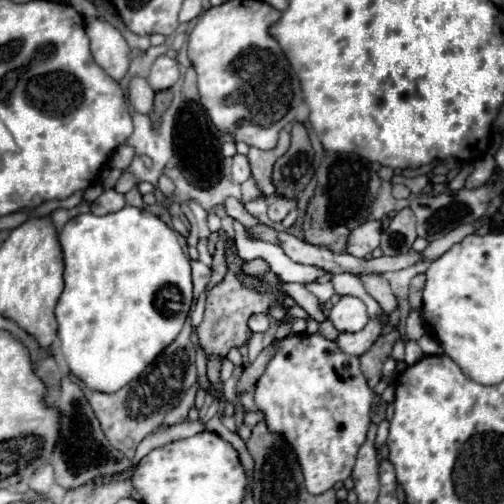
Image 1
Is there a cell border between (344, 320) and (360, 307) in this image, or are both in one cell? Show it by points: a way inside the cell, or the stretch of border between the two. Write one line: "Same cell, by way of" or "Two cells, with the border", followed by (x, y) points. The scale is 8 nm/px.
Same cell, by way of (345, 318)

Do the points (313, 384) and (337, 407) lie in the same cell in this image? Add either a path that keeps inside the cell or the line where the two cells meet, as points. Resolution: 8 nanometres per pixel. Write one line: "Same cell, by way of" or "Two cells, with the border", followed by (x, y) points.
Same cell, by way of (316, 402)

